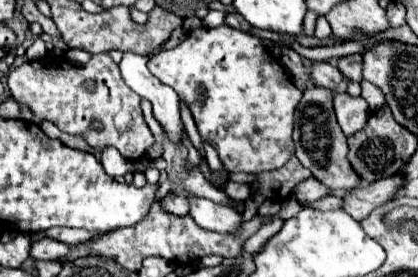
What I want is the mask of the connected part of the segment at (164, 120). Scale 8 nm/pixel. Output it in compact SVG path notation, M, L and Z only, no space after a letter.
M124 53L124 59L120 63L122 77L132 91L152 103L152 115L158 125L168 133L170 141L182 143L186 129L180 119L180 99L172 87L166 87L164 83L154 79L154 75L150 75L146 63L148 57Z

